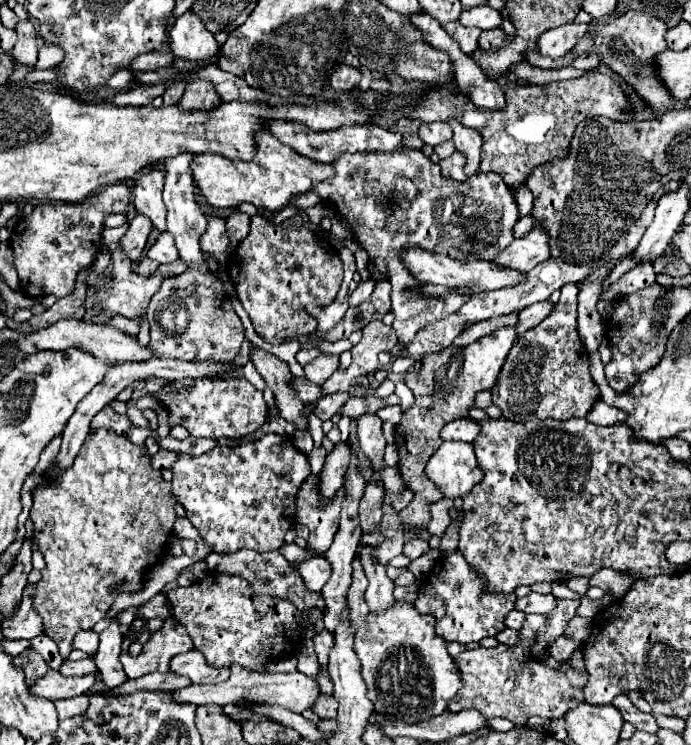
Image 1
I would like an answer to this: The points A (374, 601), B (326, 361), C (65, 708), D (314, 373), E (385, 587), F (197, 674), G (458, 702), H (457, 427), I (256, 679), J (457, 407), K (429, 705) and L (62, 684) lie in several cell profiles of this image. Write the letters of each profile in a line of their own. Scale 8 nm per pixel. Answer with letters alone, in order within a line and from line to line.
A E
B D
C
F
G
H
I
J
K
L

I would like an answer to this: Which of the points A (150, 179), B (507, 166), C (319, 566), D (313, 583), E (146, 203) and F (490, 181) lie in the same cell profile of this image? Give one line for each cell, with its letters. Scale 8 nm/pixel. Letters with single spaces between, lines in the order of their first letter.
A E
B
C D
F

